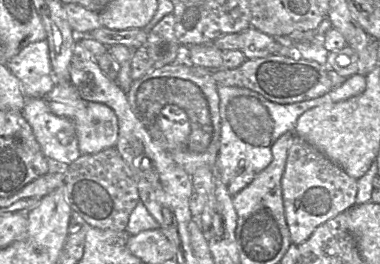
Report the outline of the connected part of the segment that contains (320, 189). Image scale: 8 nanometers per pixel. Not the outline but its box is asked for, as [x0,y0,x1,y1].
[281,136,357,245]

